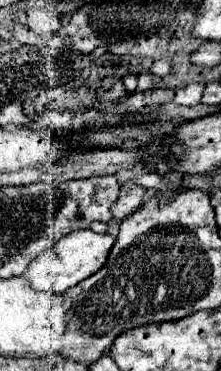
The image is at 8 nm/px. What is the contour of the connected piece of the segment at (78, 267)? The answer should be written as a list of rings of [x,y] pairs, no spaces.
[[[77,230],[69,236],[63,236],[59,240],[59,248],[47,250],[39,254],[27,268],[25,278],[29,278],[31,286],[39,292],[55,292],[63,294],[65,290],[77,286],[81,280],[95,274],[103,264],[107,262],[107,256],[115,244],[115,238],[111,234],[95,234],[93,230]]]

